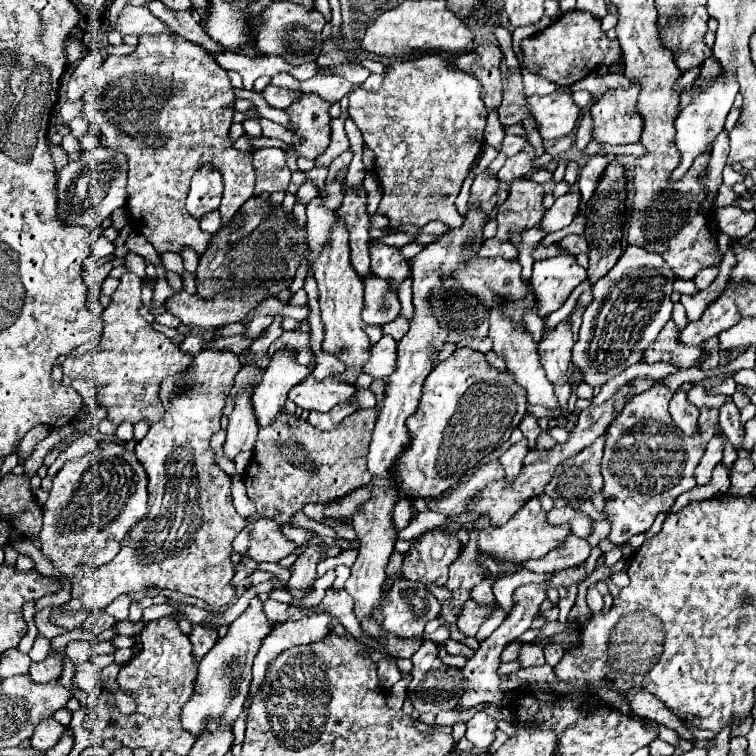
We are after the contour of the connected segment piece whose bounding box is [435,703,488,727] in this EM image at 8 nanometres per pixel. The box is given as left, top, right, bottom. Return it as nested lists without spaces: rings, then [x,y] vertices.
[[[481,703],[479,705],[474,706],[473,708],[457,712],[454,710],[450,711],[441,711],[435,719],[435,724],[440,726],[450,726],[452,727],[454,724],[459,722],[466,723],[472,716],[475,714],[475,712],[479,712],[487,707],[487,703]]]

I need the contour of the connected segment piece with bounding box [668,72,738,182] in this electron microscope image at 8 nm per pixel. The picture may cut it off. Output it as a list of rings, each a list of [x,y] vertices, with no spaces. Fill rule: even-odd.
[[[722,72],[718,78],[714,78],[708,84],[702,84],[702,92],[698,92],[692,102],[678,114],[676,118],[676,148],[680,152],[680,164],[676,166],[676,170],[670,174],[668,182],[676,182],[680,180],[692,166],[694,158],[704,154],[716,140],[716,136],[722,132],[724,128],[724,120],[732,108],[732,102],[738,94],[738,84],[734,80],[732,74]]]

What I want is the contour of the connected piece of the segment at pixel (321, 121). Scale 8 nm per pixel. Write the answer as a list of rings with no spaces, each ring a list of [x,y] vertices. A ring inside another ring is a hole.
[[[302,94],[284,112],[288,114],[290,130],[300,138],[300,142],[288,144],[296,156],[316,158],[330,144],[330,104],[316,94]]]

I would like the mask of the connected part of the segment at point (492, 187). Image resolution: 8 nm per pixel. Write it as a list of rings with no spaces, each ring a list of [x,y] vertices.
[[[484,170],[482,174],[478,174],[474,178],[470,202],[480,204],[480,208],[484,208],[484,212],[492,212],[492,208],[496,206],[496,200],[498,200],[498,194],[496,194],[498,184],[500,184],[500,180],[494,174],[490,174],[488,170]]]

